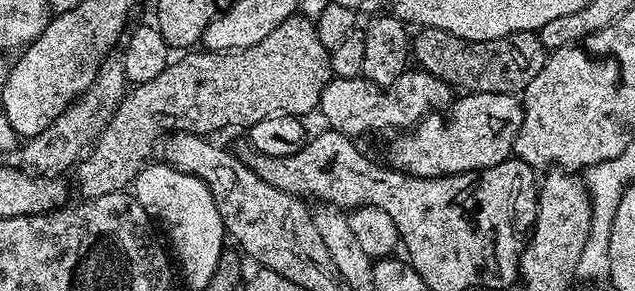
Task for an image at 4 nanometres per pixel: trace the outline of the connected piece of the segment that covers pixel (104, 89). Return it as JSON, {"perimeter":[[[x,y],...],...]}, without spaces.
{"perimeter":[[[121,62],[103,63],[96,81],[83,95],[78,96],[64,113],[60,113],[60,117],[56,117],[56,121],[48,125],[48,129],[44,129],[39,135],[29,136],[21,144],[21,166],[37,174],[57,175],[63,174],[62,171],[70,166],[73,168],[83,158],[87,147],[97,138],[98,132],[105,127],[127,90],[126,74],[122,71]]]}

